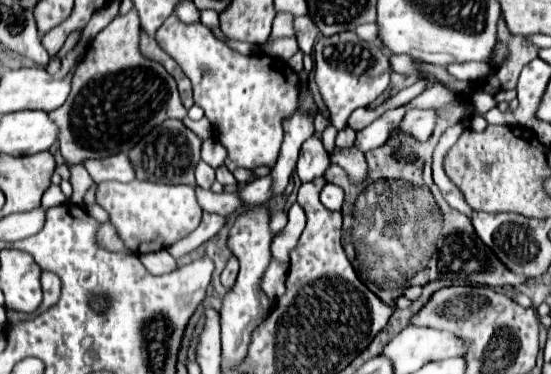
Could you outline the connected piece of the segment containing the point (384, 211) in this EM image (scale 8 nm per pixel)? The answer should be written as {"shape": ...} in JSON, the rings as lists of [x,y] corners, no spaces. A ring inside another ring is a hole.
{"shape":[[[448,85],[444,87],[456,99],[446,107],[436,109],[436,127],[426,143],[418,143],[416,139],[406,139],[402,135],[402,139],[390,139],[382,147],[368,151],[368,177],[358,185],[338,165],[330,165],[324,173],[328,183],[340,185],[344,189],[342,241],[350,241],[344,243],[347,256],[353,261],[353,267],[366,287],[390,307],[392,301],[402,295],[402,289],[410,283],[410,277],[408,273],[382,269],[384,265],[428,265],[428,281],[442,277],[442,273],[452,281],[482,283],[488,287],[518,287],[528,281],[528,277],[512,273],[494,255],[494,251],[490,251],[490,247],[480,241],[470,219],[456,209],[450,209],[436,185],[430,183],[432,151],[440,135],[446,131],[446,127],[470,117],[466,111],[466,99],[462,99],[460,93],[454,93]],[[348,207],[354,207],[352,215]],[[349,247],[354,249],[353,254],[350,254]]]}

